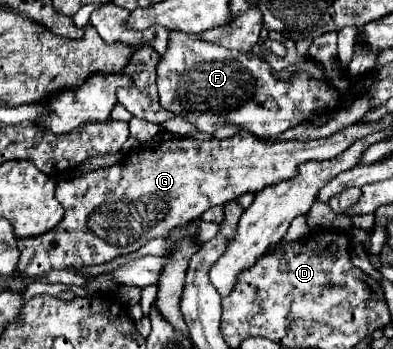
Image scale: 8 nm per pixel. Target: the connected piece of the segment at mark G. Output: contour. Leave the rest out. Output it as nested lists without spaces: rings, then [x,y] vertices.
[[[352,124],[328,138],[310,140],[310,142],[264,142],[248,134],[246,130],[240,130],[226,140],[192,140],[192,138],[174,136],[162,130],[150,142],[142,142],[140,146],[132,148],[114,166],[84,172],[82,176],[60,182],[56,186],[56,200],[64,206],[66,214],[54,230],[48,230],[34,238],[32,236],[18,238],[18,248],[22,252],[18,260],[18,268],[30,276],[36,276],[44,270],[54,270],[54,268],[82,270],[88,266],[108,264],[118,256],[128,256],[140,250],[152,238],[166,236],[168,230],[182,226],[184,222],[198,220],[212,206],[226,204],[228,200],[236,200],[246,192],[256,194],[266,186],[294,178],[298,172],[298,166],[304,162],[332,160],[334,156],[344,152],[348,146],[352,146],[354,140],[372,134],[372,130],[376,130],[376,126]]]

